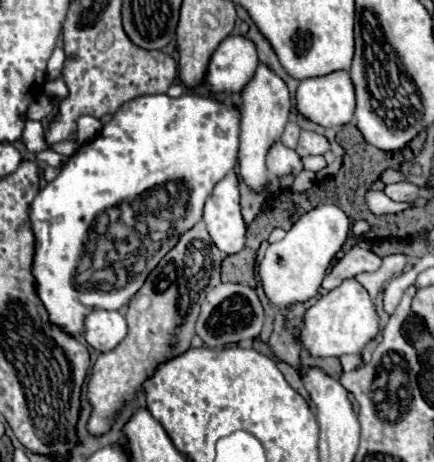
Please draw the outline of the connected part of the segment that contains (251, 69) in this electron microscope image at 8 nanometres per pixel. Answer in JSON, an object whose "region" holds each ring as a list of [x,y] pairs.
{"region":[[[229,35],[213,53],[205,83],[193,93],[239,93],[253,77],[257,63],[259,59],[255,43],[245,35]]]}

